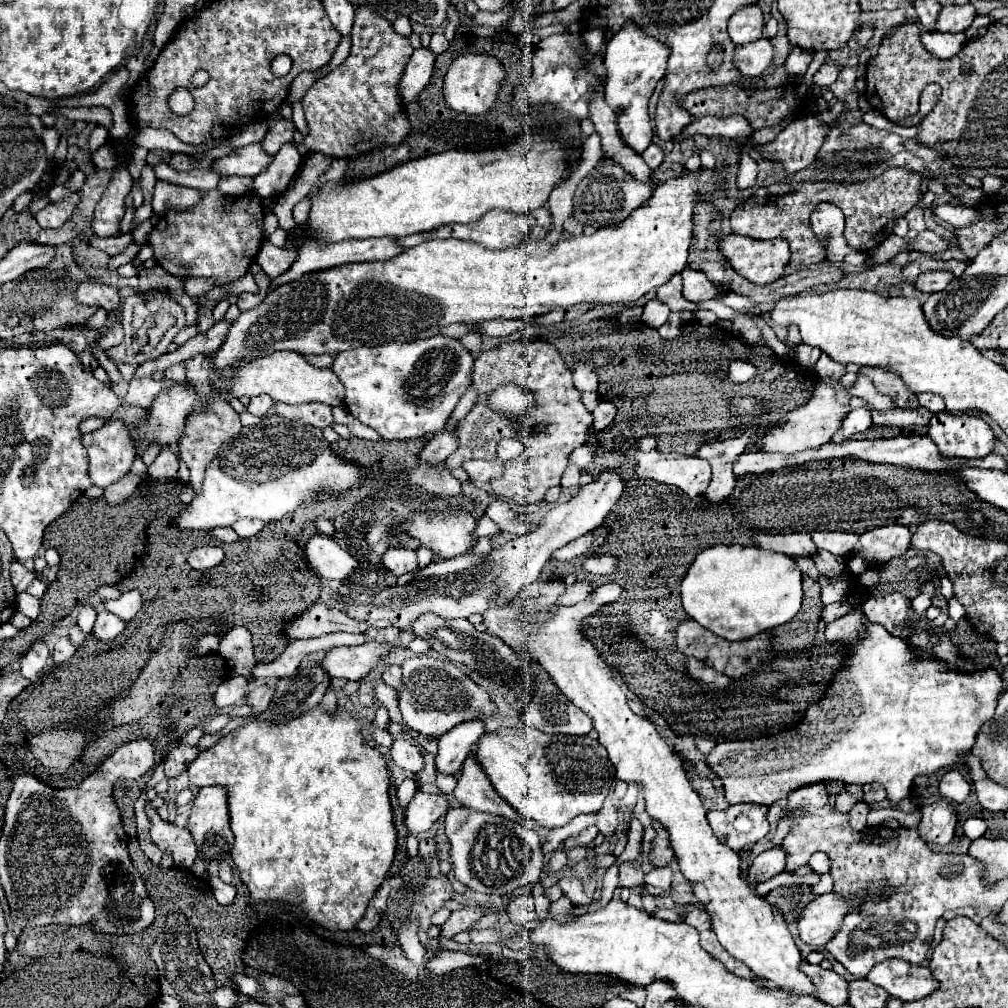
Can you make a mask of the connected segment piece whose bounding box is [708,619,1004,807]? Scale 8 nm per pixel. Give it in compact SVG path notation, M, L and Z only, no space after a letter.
M868 619L866 621L866 633L854 643L850 645L850 659L846 661L844 669L840 669L836 675L834 675L834 681L826 693L826 697L816 703L816 705L810 705L802 723L798 725L798 729L790 729L786 733L780 733L780 735L772 735L772 737L766 737L766 739L746 739L746 741L724 741L724 743L718 743L710 755L708 755L708 763L714 767L716 775L722 779L722 787L724 787L724 797L728 803L762 803L762 805L772 805L774 801L786 797L792 789L798 789L802 785L810 785L810 783L820 783L820 781L842 781L842 783L858 783L858 785L882 785L888 793L888 801L892 807L898 807L910 793L910 783L914 777L918 775L934 775L938 773L940 769L946 769L946 767L952 767L952 765L958 765L958 763L964 763L966 761L966 755L970 753L974 741L976 741L976 735L978 735L978 729L982 729L982 725L986 721L990 721L990 717L994 717L994 709L996 709L996 701L998 697L1004 693L1002 685L1004 685L1004 679L1002 675L996 671L996 669L980 669L980 671L956 671L956 669L950 669L948 665L938 665L936 661L926 661L926 659L916 659L908 653L908 647L902 639L898 637L892 637L884 627L880 625L872 625Z

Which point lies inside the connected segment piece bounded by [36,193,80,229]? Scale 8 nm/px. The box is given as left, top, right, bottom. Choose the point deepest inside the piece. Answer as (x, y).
(54, 215)

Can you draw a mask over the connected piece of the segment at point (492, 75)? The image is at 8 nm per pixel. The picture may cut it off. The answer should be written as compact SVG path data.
M462 55L458 57L444 77L444 99L458 113L482 115L496 103L496 95L506 77L502 63L492 55Z

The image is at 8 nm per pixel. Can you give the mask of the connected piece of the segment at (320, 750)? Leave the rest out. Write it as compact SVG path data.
M260 686L254 688L247 697L247 704L253 708L251 720L248 724L238 727L236 731L224 735L214 747L204 749L198 753L198 757L188 765L188 777L190 783L196 787L206 787L206 785L222 785L228 789L228 801L230 801L230 825L232 833L236 837L234 849L232 849L232 861L236 867L236 873L240 881L248 887L250 899L256 901L280 901L280 903L290 903L300 907L306 917L314 923L318 923L324 929L330 931L350 931L356 927L356 923L364 917L368 901L374 897L376 889L386 877L386 871L390 869L394 861L394 843L396 843L396 829L392 823L392 809L388 801L388 785L390 785L390 775L386 767L386 759L372 747L364 743L364 737L360 737L360 723L350 717L346 711L338 711L336 715L324 713L320 707L308 711L304 717L292 719L286 725L272 725L267 721L258 721L256 715L264 712L271 703L276 687Z

